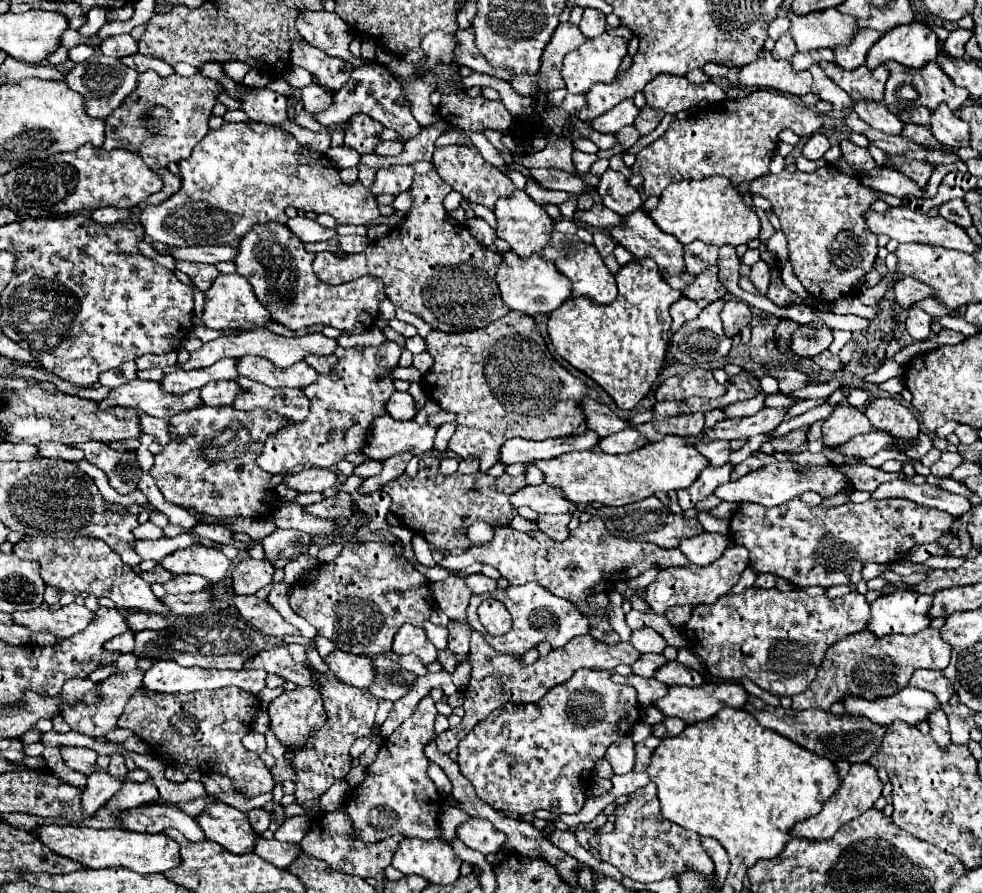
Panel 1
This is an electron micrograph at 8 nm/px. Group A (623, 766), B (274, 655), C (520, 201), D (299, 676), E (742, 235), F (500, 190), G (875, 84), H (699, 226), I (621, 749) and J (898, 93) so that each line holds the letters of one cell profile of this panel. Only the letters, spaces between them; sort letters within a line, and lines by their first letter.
A I
B D
C
E H
F
G
J

